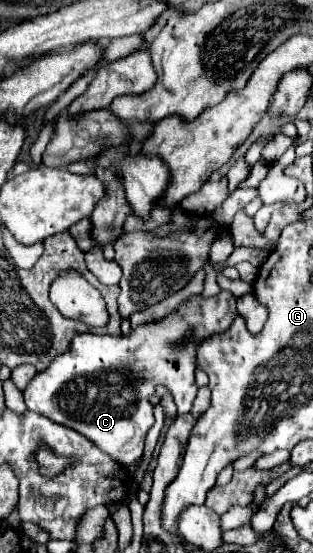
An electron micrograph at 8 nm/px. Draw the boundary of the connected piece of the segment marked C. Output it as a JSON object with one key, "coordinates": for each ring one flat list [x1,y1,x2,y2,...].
{"coordinates":[[221,290,213,298,203,298,201,294,189,298,169,318,163,318,161,322,155,322,151,326,139,326,131,332,131,336,113,338,113,336,77,334,71,342,71,350,67,350,63,356,57,356,47,370,39,372,31,380,31,384,23,392,25,404,31,412,43,414,53,422,73,428,85,438,91,438,91,442,95,442,99,450,109,454,111,460,119,462,119,466,133,464,135,460,141,458,145,436,153,426,153,406,149,404,149,396,155,392,155,386,163,384,169,392,173,392,178,415,189,413,197,396,197,384,193,378,195,346,201,340,209,338,211,334,227,330,227,326,231,326,235,316,237,316,235,296,231,292]]}

